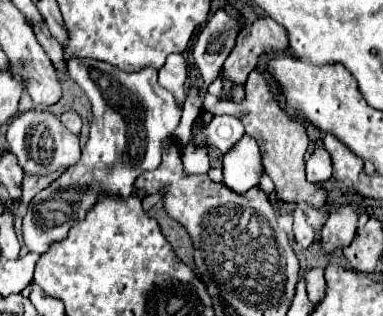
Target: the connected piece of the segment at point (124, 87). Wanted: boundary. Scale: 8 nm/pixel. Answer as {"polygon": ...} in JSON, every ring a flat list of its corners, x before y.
{"polygon":[[72,58,68,62,68,74,86,92,94,118,80,160,28,204,22,226,24,244,30,252,38,254,44,254,50,244,64,240,68,230,84,220,88,208,92,208,100,196,128,198,134,192,134,182,140,172,158,168,164,140,168,140,180,124,176,98,158,84,158,72,154,68,124,72,114,70,112,64,106,62]]}

